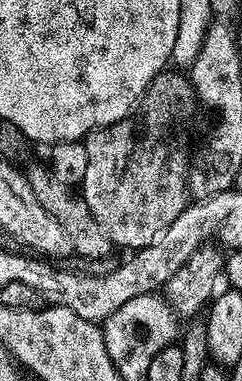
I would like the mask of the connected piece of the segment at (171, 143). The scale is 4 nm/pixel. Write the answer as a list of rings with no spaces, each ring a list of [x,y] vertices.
[[[164,71],[160,75],[156,75],[156,79],[152,79],[152,83],[146,88],[146,93],[142,96],[142,100],[138,102],[134,112],[129,117],[120,119],[111,125],[105,125],[103,129],[95,129],[93,133],[88,134],[84,138],[84,144],[88,151],[88,168],[80,186],[81,195],[88,203],[92,215],[96,215],[96,223],[100,223],[100,227],[104,227],[111,246],[118,247],[118,245],[123,245],[126,251],[143,249],[145,245],[155,241],[169,225],[176,223],[176,219],[188,207],[186,175],[190,172],[190,158],[192,156],[192,145],[190,149],[190,124],[194,121],[196,98],[194,95],[194,84],[190,81],[189,76],[182,71],[170,72]]]

